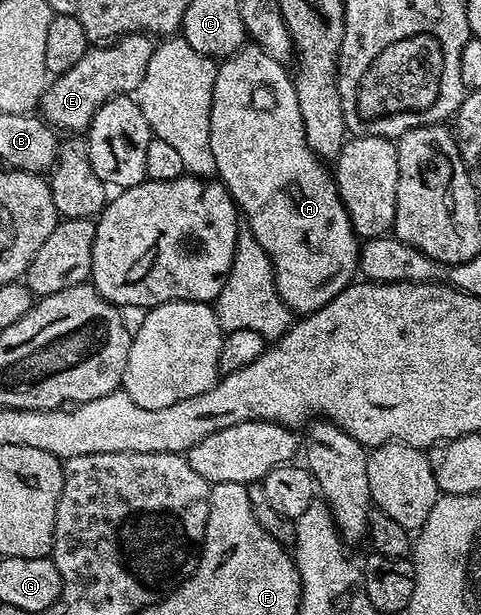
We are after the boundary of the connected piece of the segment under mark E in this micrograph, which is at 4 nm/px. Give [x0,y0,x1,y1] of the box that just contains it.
[39,33,154,133]

